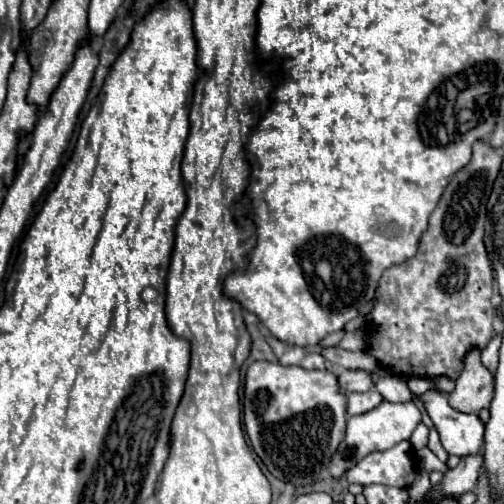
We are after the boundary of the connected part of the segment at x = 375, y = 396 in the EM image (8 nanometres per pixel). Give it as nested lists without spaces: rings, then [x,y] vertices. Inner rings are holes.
[[[378,391],[352,393],[352,395],[348,395],[346,411],[348,411],[348,415],[362,415],[362,413],[368,413],[370,409],[378,407],[380,403],[382,403],[382,395]]]

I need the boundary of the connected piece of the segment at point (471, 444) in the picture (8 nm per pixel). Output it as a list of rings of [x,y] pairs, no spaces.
[[[426,391],[420,397],[440,435],[440,443],[448,455],[478,455],[484,443],[484,425],[476,415],[460,415],[448,407],[446,395]]]

